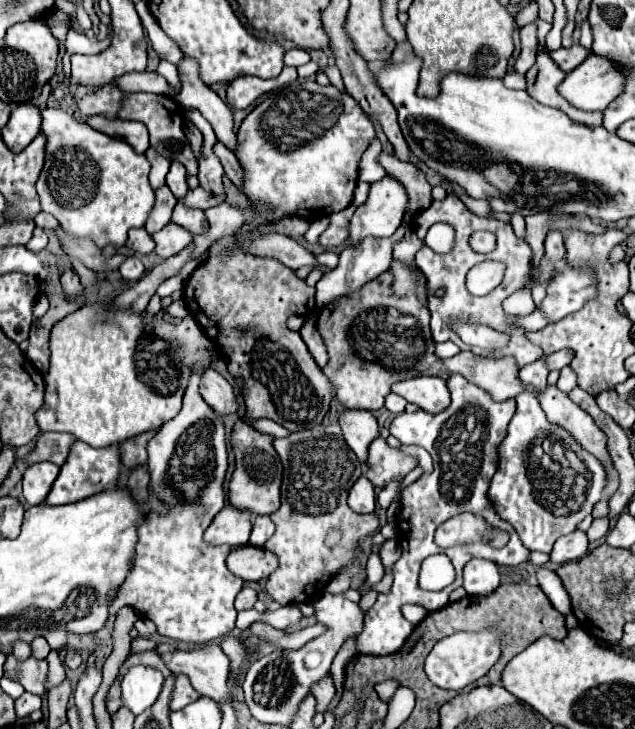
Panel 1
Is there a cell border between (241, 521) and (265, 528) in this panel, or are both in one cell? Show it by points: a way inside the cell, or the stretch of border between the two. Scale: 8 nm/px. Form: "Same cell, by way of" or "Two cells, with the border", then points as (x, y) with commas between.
Two cells, with the border (248, 544), (250, 534), (252, 531), (252, 520), (254, 516)

